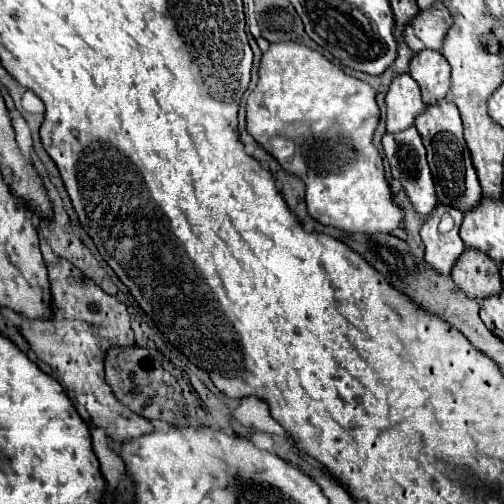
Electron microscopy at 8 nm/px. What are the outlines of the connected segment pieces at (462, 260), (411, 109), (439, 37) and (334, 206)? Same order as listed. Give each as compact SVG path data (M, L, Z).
M475 248L463 250L455 266L451 268L451 276L455 284L463 292L471 294L473 298L485 298L485 296L503 292L503 280L499 274L499 266L491 262L487 254Z
M399 74L391 80L387 96L387 132L399 132L415 124L415 116L423 110L419 84L409 74Z
M435 2L431 8L419 10L419 14L407 22L403 38L413 52L423 48L441 50L447 26L451 26L451 14L441 2Z
M271 44L269 50L263 54L261 66L259 66L259 82L257 82L255 90L247 98L247 132L253 136L253 140L261 148L265 148L281 164L281 168L285 172L291 172L291 174L299 176L303 182L323 182L323 186L307 186L307 194L305 194L305 202L307 202L309 214L315 220L319 220L321 224L335 226L335 228L341 228L341 230L347 230L347 232L375 234L375 232L393 232L403 222L403 210L393 202L391 188L389 188L389 184L385 180L383 158L377 152L377 148L371 144L371 136L373 136L373 130L377 128L377 122L379 122L379 106L375 102L375 90L367 82L361 82L361 80L345 74L341 68L331 64L321 52L311 50L311 48L303 46L303 44L301 46L299 44L297 46L277 46L277 44Z

